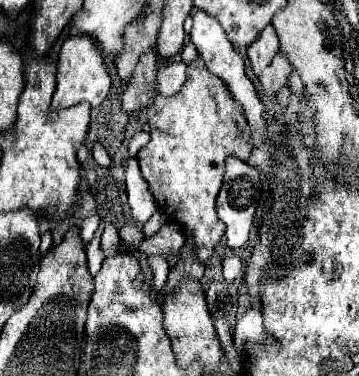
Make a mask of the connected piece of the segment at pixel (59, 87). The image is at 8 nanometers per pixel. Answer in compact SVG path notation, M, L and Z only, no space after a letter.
M72 35L64 41L58 55L58 73L56 73L56 93L52 97L52 109L64 109L80 101L90 103L92 107L100 105L112 87L112 79L104 57L100 55L96 43L88 35Z

